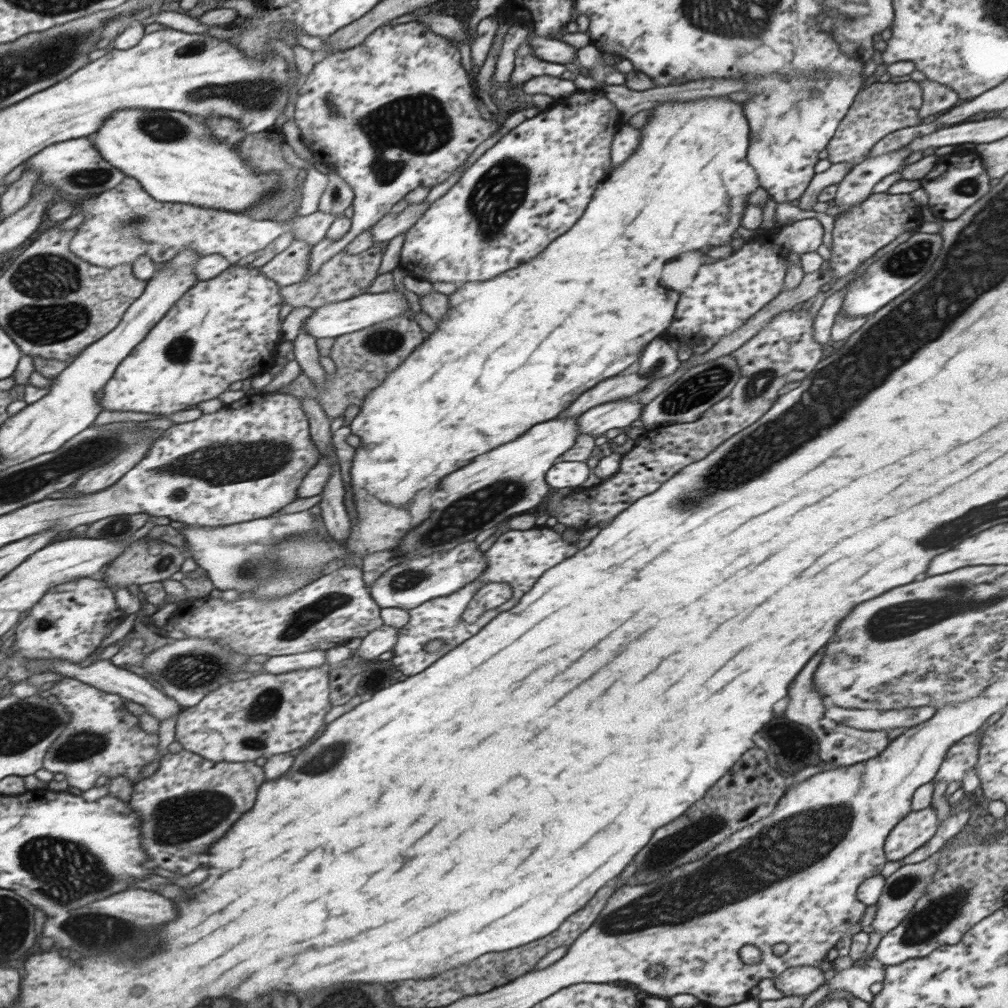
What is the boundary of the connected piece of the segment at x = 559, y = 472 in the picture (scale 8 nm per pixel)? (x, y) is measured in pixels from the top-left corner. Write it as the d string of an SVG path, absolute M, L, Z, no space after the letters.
M562 461L552 465L545 479L552 489L575 489L588 480L590 473L586 461Z

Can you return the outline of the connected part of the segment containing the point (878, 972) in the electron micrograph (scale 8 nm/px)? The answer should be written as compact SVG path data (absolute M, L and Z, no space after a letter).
M874 962L865 964L855 964L838 971L833 978L825 981L828 986L828 994L842 990L842 992L852 992L856 998L870 1002L872 992L870 986L876 982L883 982L884 966Z

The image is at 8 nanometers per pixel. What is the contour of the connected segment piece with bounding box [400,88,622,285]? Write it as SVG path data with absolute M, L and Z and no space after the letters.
M592 89L592 91L579 91L560 97L549 108L540 111L538 115L524 120L515 128L510 130L506 135L502 136L491 148L480 156L468 169L462 173L460 180L448 190L444 196L429 205L428 210L424 212L423 218L420 218L410 230L406 231L406 236L401 248L402 264L406 264L404 269L408 275L413 277L432 281L454 282L457 285L472 281L483 281L492 279L502 272L516 268L522 262L532 260L538 252L542 252L554 238L558 238L560 234L572 228L572 224L578 222L578 218L582 216L586 206L592 200L596 187L600 182L610 174L611 171L611 146L614 135L620 129L621 117L618 108L608 100L604 90Z

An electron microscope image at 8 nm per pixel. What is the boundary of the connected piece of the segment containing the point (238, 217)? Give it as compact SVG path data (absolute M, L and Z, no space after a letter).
M126 176L115 188L84 200L80 212L84 212L85 217L71 240L71 251L88 263L106 268L132 265L144 255L150 256L156 264L166 263L188 248L194 248L200 257L222 254L232 265L248 254L263 251L270 242L288 231L292 231L293 240L314 246L325 238L332 222L344 216L343 212L316 211L308 216L297 215L289 222L252 219L243 213L218 208L156 200L139 180Z

